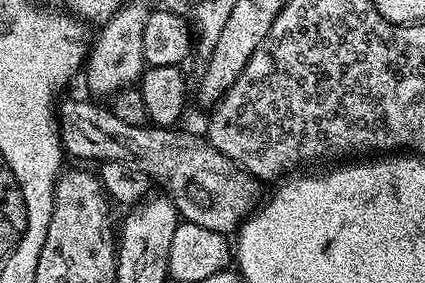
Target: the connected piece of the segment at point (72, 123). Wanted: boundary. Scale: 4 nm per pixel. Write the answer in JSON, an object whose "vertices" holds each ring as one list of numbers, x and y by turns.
{"vertices":[[66,99,58,107,60,142,65,152,80,159,119,161,146,173,153,184,160,186,161,183,168,190,165,191,167,198,171,199,181,220,202,225,202,229,232,233,257,206,261,184,251,173,230,161,230,157,214,149,207,138,187,135,181,129,119,119,107,106,99,107,84,99]]}

